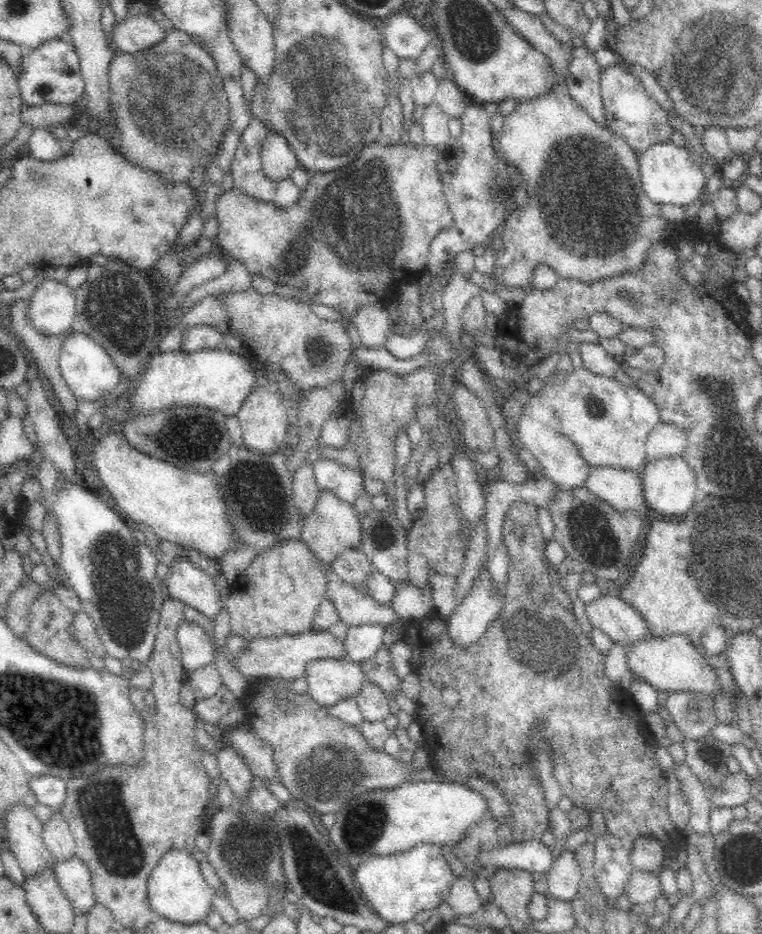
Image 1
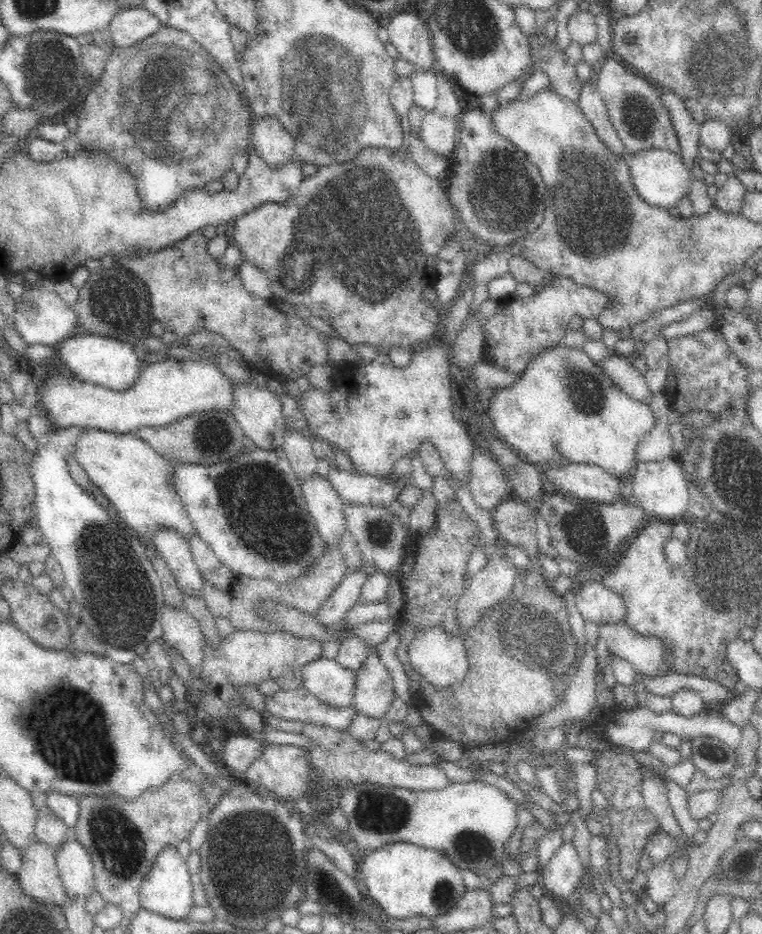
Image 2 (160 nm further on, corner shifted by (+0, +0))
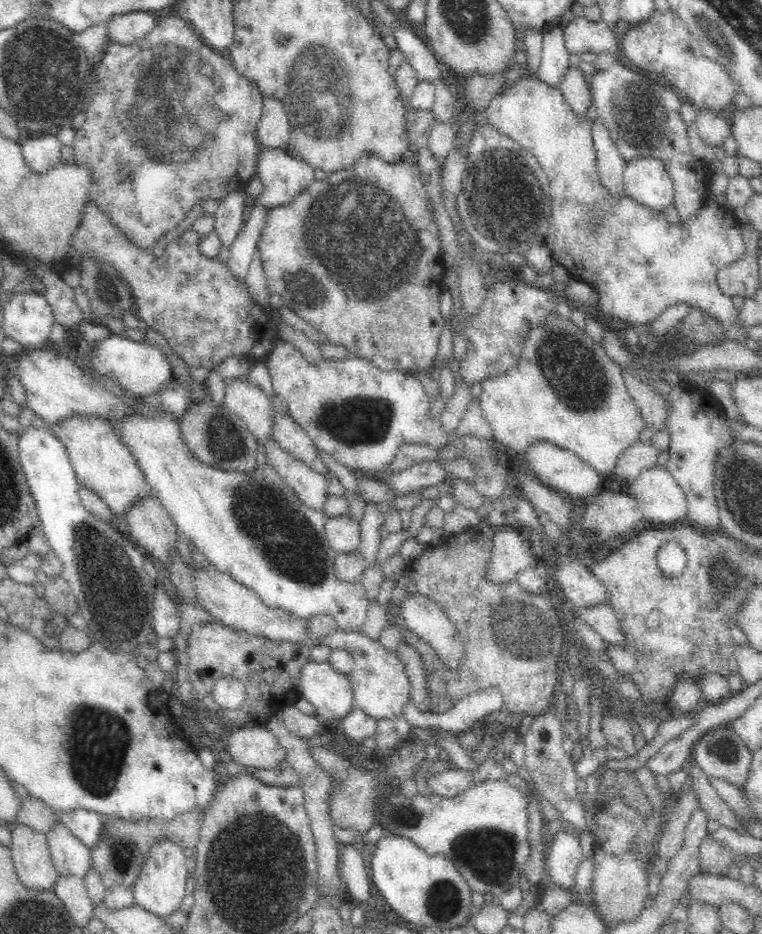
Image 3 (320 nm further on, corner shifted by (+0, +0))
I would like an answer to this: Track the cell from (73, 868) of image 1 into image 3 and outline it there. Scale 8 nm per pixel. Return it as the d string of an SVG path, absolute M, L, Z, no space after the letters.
M58 818L46 833L46 839L57 873L84 877L90 866L91 852Z

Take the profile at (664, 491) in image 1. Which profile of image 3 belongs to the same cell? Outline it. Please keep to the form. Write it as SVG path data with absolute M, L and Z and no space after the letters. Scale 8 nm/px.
M655 467L641 472L634 482L630 483L628 494L637 502L637 509L643 514L644 520L662 526L670 526L687 518L687 502L684 493L676 479L666 470L666 467Z

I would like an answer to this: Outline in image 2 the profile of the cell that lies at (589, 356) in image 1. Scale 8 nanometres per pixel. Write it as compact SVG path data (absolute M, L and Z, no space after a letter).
M615 353L600 354L599 364L628 396L649 406L654 392L649 389L646 377L633 366L632 358Z

